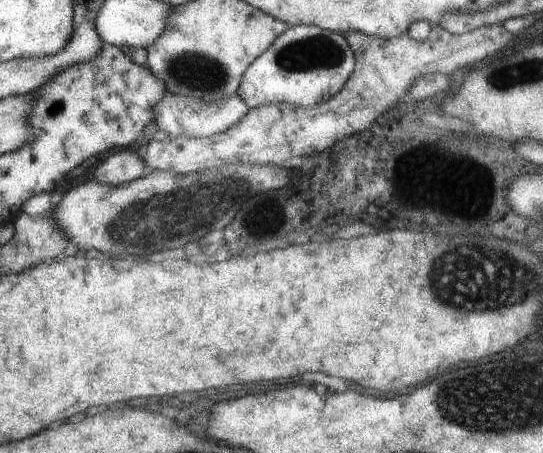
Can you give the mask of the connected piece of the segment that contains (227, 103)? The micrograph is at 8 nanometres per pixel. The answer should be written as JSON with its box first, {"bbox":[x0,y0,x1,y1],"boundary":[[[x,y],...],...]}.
{"bbox":[147,93,248,138],"boundary":[[[167,93],[158,102],[155,102],[154,106],[151,106],[150,112],[154,114],[154,121],[147,125],[147,129],[150,129],[149,135],[152,133],[152,128],[156,126],[159,131],[164,131],[171,136],[204,138],[225,131],[230,125],[238,122],[238,119],[243,117],[247,110],[248,106],[237,97],[236,93],[212,102]]]}

